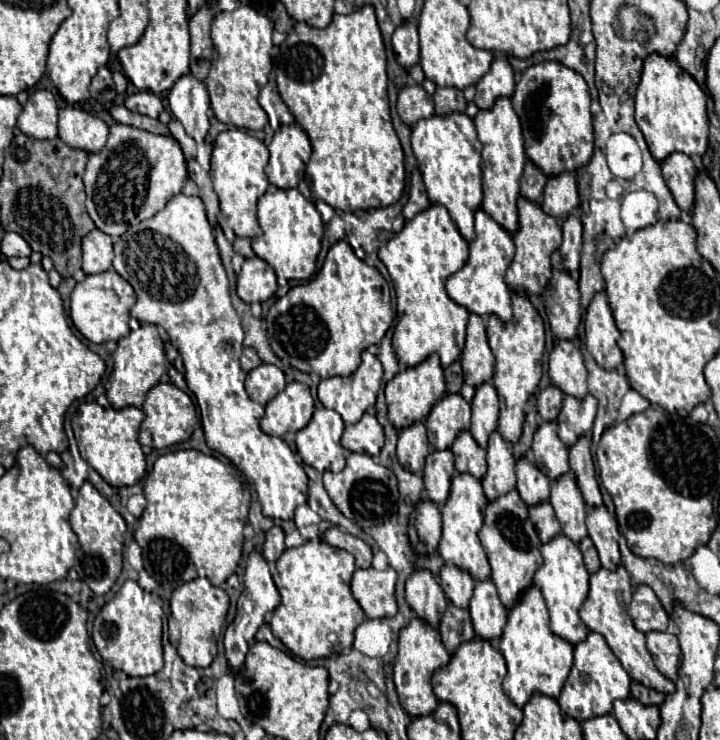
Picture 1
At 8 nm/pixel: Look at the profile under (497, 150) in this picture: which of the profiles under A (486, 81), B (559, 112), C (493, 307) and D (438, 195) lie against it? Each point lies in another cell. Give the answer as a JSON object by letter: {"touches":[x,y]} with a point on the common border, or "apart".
{"A":{"touches":[494,101]},"B":{"touches":[520,126]},"C":{"touches":[495,221]},"D":{"touches":[480,160]}}

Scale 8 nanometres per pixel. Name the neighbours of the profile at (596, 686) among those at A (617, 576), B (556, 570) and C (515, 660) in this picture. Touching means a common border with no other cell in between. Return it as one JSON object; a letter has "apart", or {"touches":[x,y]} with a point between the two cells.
{"A":{"touches":[611,651]},"B":{"touches":[582,639]},"C":{"touches":[569,671]}}

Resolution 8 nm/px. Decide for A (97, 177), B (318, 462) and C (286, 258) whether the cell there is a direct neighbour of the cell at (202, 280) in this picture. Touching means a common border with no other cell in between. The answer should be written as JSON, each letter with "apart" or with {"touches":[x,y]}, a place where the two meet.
{"A":{"touches":[148,217]},"B":{"touches":[297,456]},"C":"apart"}

